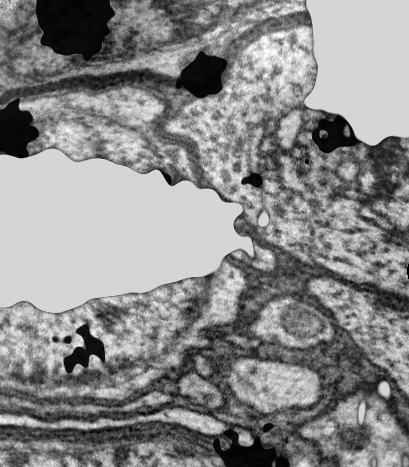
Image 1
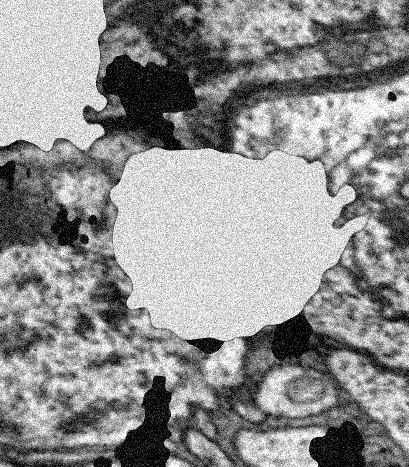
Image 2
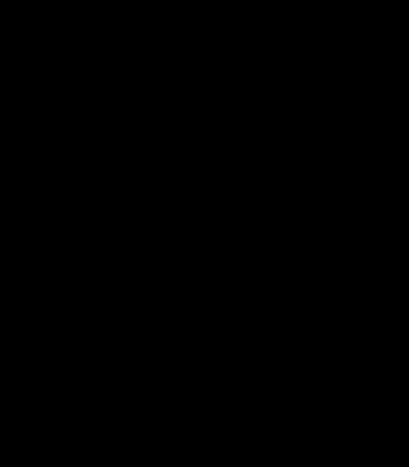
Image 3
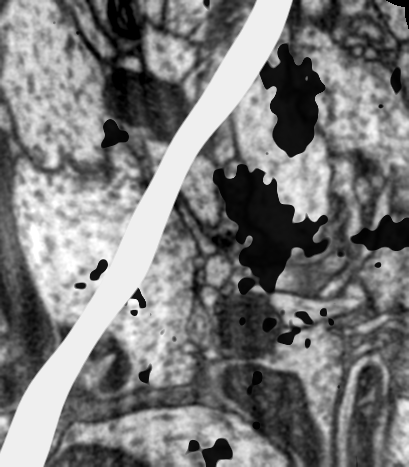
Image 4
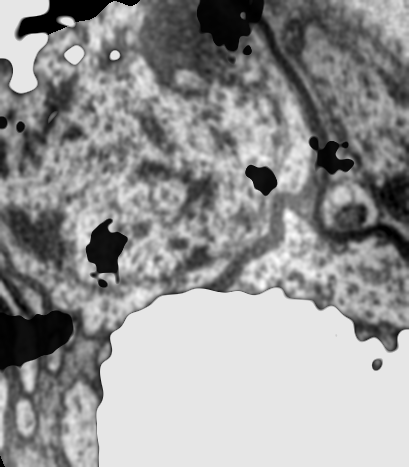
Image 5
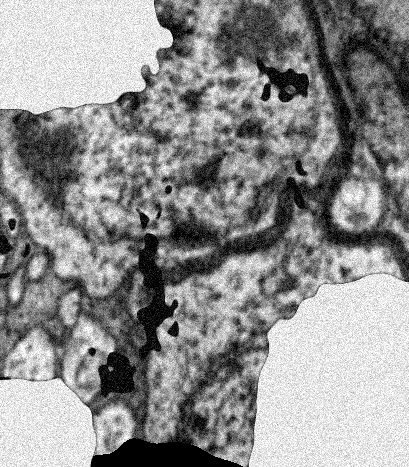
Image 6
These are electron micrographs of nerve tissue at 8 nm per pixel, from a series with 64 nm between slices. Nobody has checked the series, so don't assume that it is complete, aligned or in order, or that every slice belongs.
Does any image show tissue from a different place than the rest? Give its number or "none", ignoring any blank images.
4

